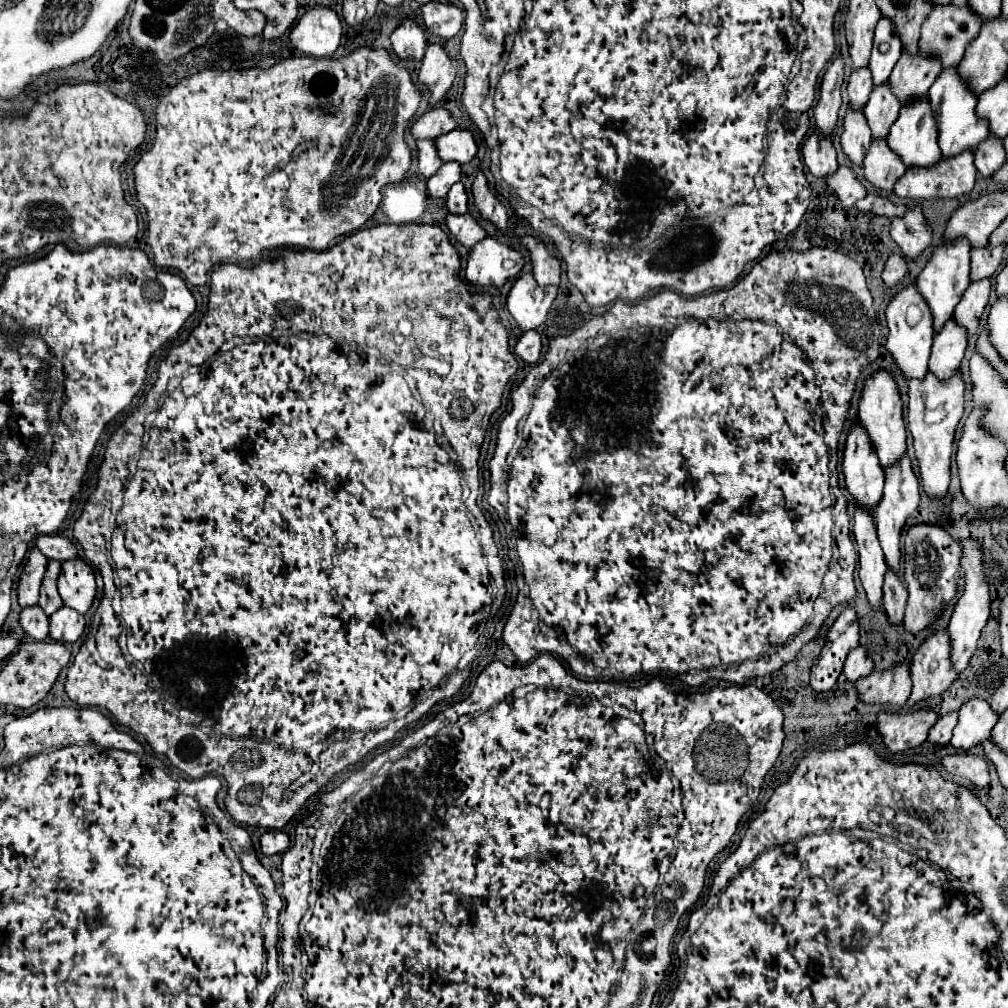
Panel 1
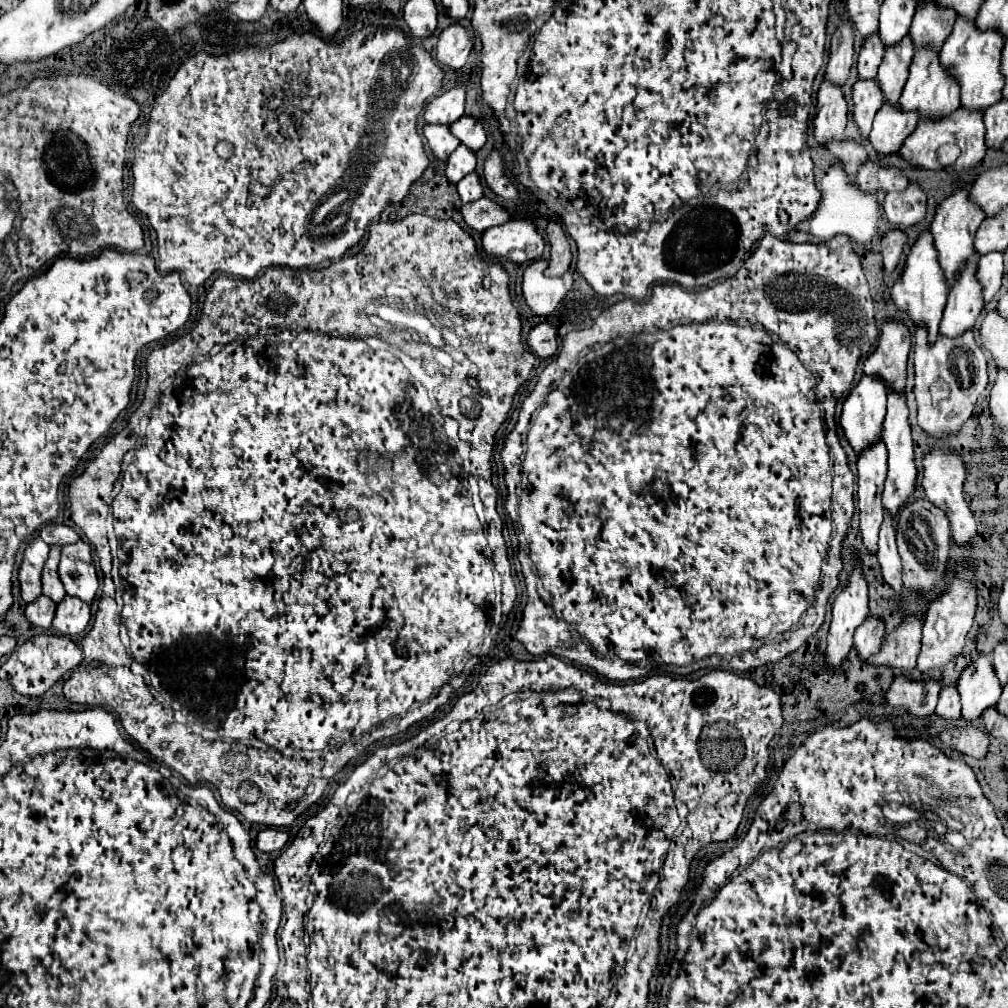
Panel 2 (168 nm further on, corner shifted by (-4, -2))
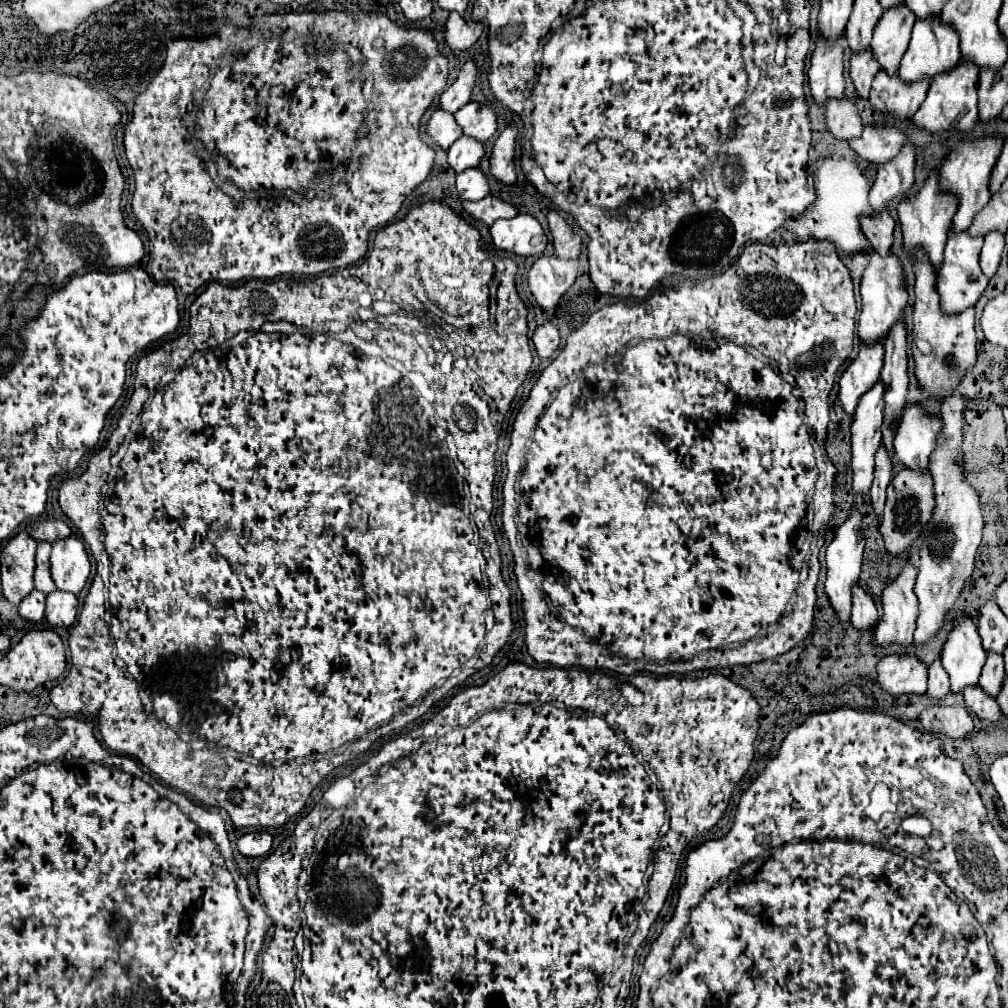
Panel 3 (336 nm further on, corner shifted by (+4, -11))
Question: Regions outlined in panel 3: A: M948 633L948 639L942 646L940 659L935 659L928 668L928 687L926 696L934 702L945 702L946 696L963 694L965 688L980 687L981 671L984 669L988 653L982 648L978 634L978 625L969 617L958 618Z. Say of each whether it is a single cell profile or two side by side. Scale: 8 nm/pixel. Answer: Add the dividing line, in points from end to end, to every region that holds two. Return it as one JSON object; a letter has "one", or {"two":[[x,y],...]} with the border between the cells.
{"A":{"two":[[940,659],[940,664],[949,677],[949,688],[951,691]]}}

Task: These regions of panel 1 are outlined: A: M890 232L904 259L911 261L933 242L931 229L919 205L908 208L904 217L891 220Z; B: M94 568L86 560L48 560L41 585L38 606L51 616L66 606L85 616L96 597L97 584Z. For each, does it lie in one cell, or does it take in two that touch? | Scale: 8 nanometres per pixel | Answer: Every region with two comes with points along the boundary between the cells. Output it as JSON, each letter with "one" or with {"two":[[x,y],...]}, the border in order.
{"A":"one","B":{"two":[[62,562],[56,584],[58,594],[64,605]]}}

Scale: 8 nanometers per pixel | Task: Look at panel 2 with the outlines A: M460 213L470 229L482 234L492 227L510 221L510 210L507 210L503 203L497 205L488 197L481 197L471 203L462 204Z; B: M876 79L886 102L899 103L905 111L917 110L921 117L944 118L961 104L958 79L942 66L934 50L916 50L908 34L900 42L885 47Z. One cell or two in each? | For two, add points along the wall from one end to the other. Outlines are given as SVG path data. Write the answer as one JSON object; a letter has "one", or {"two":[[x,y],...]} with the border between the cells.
{"A":"one","B":{"two":[[915,49],[907,76],[898,102]]}}

